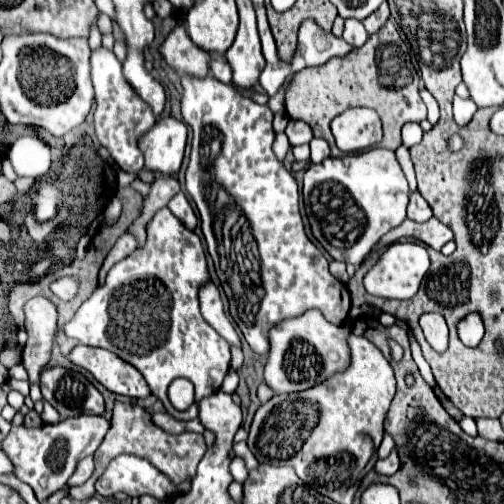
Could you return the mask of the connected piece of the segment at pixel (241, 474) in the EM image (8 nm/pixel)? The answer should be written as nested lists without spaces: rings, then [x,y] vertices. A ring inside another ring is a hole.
[[[232,458],[232,464],[230,464],[230,472],[232,472],[232,476],[234,476],[234,480],[236,482],[244,482],[246,478],[248,478],[249,471],[246,470],[246,466],[244,466],[244,460],[242,458]]]

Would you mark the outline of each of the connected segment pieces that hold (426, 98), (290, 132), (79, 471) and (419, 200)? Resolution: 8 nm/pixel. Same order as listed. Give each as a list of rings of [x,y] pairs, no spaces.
[[[425,88],[420,90],[420,96],[427,107],[428,122],[430,122],[430,124],[436,124],[436,122],[438,122],[438,118],[440,118],[437,101]]]
[[[290,119],[285,128],[285,134],[292,146],[298,146],[298,144],[308,144],[313,138],[310,126],[301,120]]]
[[[88,456],[88,458],[84,458],[84,460],[78,464],[78,468],[76,468],[76,472],[72,474],[72,478],[68,480],[68,484],[70,484],[70,486],[84,484],[84,482],[92,476],[92,472],[94,472],[94,460]]]
[[[414,190],[410,194],[410,204],[408,204],[408,218],[416,220],[416,222],[426,222],[432,216],[432,210],[428,206],[428,202],[420,196],[418,190]]]

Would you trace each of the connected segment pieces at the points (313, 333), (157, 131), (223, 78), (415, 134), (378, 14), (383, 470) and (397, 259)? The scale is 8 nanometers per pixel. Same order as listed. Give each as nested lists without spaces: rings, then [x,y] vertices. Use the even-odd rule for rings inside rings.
[[[308,310],[298,318],[286,318],[268,332],[270,352],[264,370],[266,384],[276,392],[298,392],[328,380],[332,374],[348,368],[348,326],[334,326],[318,310]]]
[[[172,116],[158,118],[158,122],[138,140],[146,158],[146,168],[160,174],[176,174],[182,166],[188,128],[182,120]]]
[[[214,54],[214,58],[210,58],[210,74],[212,74],[212,78],[216,78],[224,84],[232,84],[232,70],[224,56]]]
[[[410,122],[410,124],[404,124],[402,126],[402,144],[406,146],[406,148],[410,148],[412,144],[418,144],[420,140],[422,140],[422,128],[420,128],[420,124],[416,124],[416,122]]]
[[[384,2],[372,16],[368,16],[366,20],[362,20],[362,24],[368,30],[368,34],[374,34],[376,28],[380,28],[388,18],[390,18],[390,10],[388,10],[388,4]]]
[[[392,450],[392,454],[390,454],[388,458],[378,460],[376,466],[374,466],[374,470],[376,470],[378,474],[386,474],[386,476],[394,474],[398,468],[400,468],[400,460],[398,460],[398,452],[396,452],[396,450]]]
[[[396,242],[387,247],[378,262],[368,270],[368,274],[364,276],[364,286],[372,296],[406,300],[418,292],[418,286],[424,274],[428,272],[428,268],[430,268],[430,256],[425,246],[412,242]],[[416,264],[418,264],[418,272],[412,272],[410,268],[416,268]]]

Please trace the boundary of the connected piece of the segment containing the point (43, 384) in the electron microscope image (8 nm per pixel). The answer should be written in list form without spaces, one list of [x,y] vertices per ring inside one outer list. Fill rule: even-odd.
[[[46,368],[40,378],[40,390],[62,418],[80,414],[102,414],[104,398],[80,372],[70,368]]]

